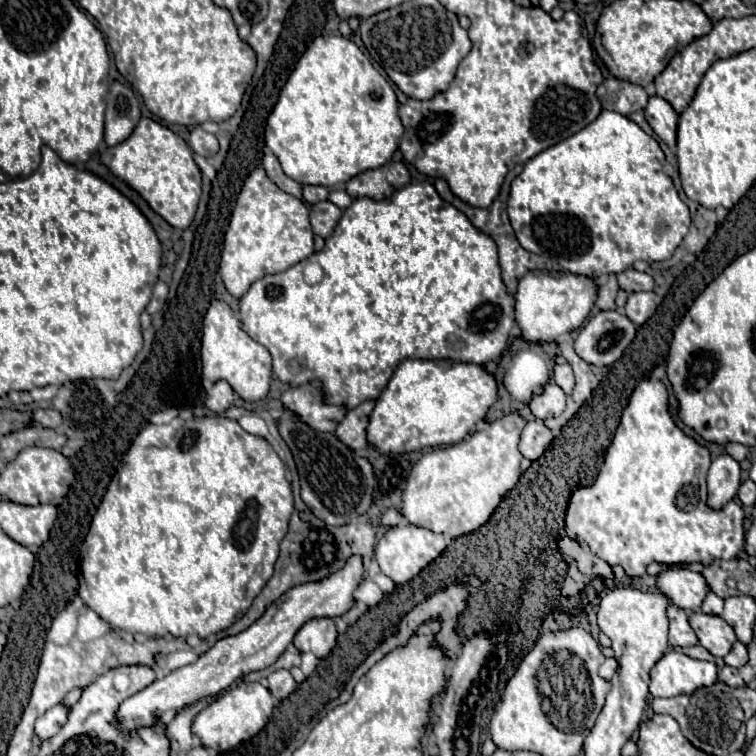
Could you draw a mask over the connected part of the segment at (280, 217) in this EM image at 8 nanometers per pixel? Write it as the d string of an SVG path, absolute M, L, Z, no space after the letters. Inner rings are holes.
M255 168L237 198L221 254L221 278L233 296L243 296L247 288L265 274L283 272L313 254L313 232L309 224L311 204L283 192L269 180L265 170Z

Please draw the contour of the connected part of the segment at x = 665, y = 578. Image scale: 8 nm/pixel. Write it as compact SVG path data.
M669 568L657 576L657 588L663 592L675 606L693 612L701 608L703 598L709 592L705 578L697 572L685 568Z

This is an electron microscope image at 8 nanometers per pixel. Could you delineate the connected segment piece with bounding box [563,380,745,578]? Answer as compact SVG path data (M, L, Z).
M643 380L637 384L629 406L621 416L615 438L605 454L599 478L595 478L591 486L573 492L565 516L563 530L569 536L573 536L579 544L585 544L607 564L621 564L625 574L631 578L643 576L651 562L663 562L669 566L699 562L707 566L719 558L731 560L745 544L743 506L733 500L723 510L711 510L707 506L705 476L711 466L709 450L675 426L667 400L669 394L659 380Z

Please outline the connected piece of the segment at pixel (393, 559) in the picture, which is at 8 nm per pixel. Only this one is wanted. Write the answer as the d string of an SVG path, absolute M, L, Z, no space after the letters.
M411 524L393 526L387 530L375 546L375 560L383 574L387 574L395 584L405 584L415 578L429 562L433 562L447 546L447 538L443 534L435 534L427 528L415 528Z

